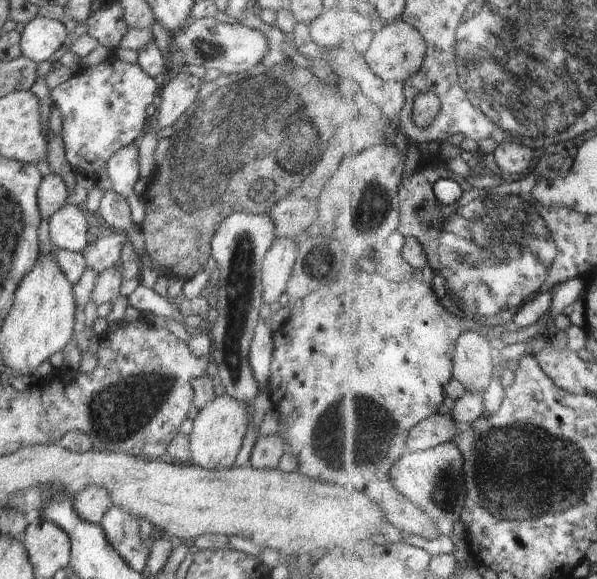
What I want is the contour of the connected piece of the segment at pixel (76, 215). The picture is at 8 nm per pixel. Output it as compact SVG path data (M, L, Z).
M65 205L48 222L50 239L58 249L81 253L91 242L89 225L78 205Z

